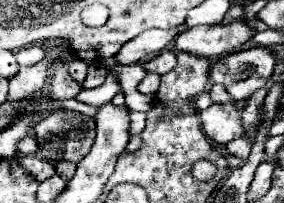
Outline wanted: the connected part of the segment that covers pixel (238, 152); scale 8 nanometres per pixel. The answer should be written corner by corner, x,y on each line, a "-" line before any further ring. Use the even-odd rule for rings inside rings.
238,138
238,140
230,142
230,144
226,146
226,150
228,150
232,156
236,156
238,160
246,160
248,154
250,154
250,146
252,146
252,140
248,140
248,138

